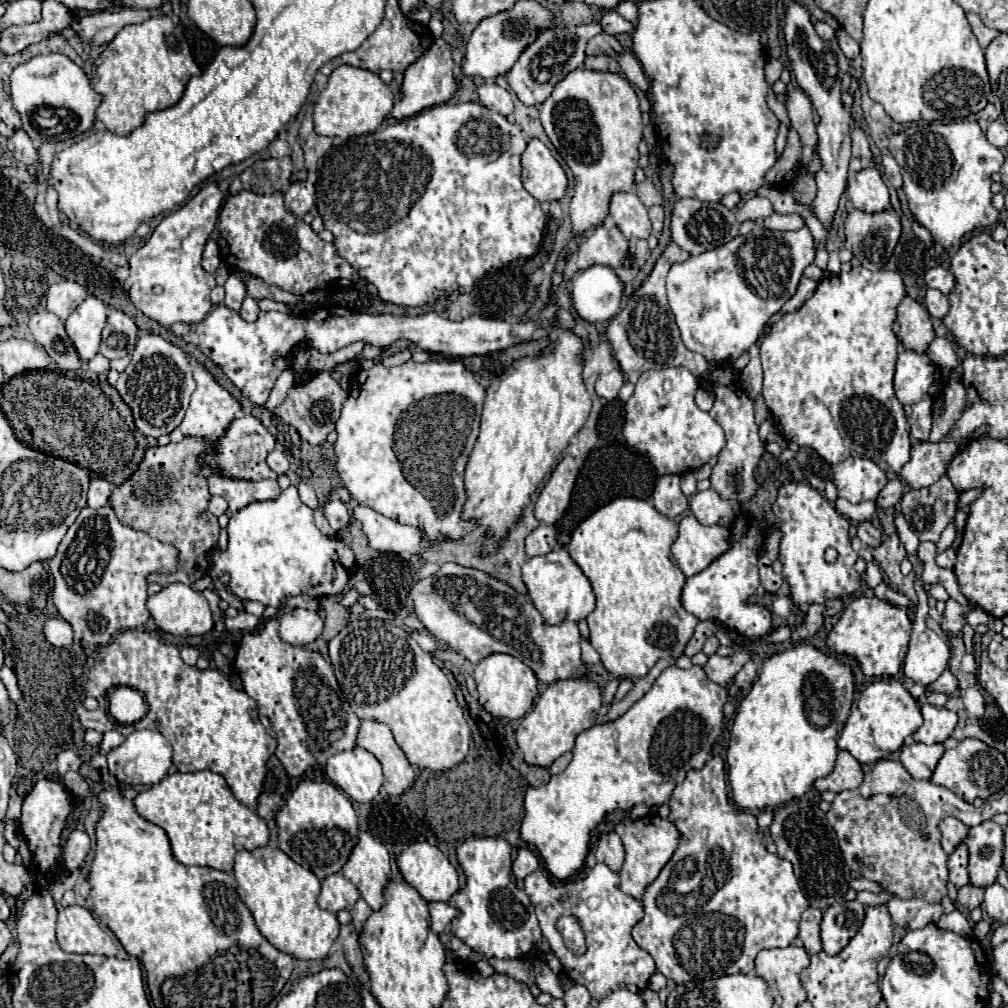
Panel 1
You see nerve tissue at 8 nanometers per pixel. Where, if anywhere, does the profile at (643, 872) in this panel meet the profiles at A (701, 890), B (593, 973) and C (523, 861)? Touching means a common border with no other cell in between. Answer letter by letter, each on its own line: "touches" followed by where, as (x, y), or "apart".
A: touches (670, 856)
B: touches (624, 892)
C: apart

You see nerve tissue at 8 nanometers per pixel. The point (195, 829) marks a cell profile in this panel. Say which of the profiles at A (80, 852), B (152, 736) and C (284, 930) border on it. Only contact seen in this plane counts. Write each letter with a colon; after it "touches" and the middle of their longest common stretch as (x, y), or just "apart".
A: apart
B: touches (160, 780)
C: touches (234, 858)

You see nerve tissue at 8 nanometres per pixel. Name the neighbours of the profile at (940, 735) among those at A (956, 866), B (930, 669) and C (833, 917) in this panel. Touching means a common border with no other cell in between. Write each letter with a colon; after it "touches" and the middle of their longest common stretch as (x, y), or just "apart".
A: apart
B: apart
C: apart

